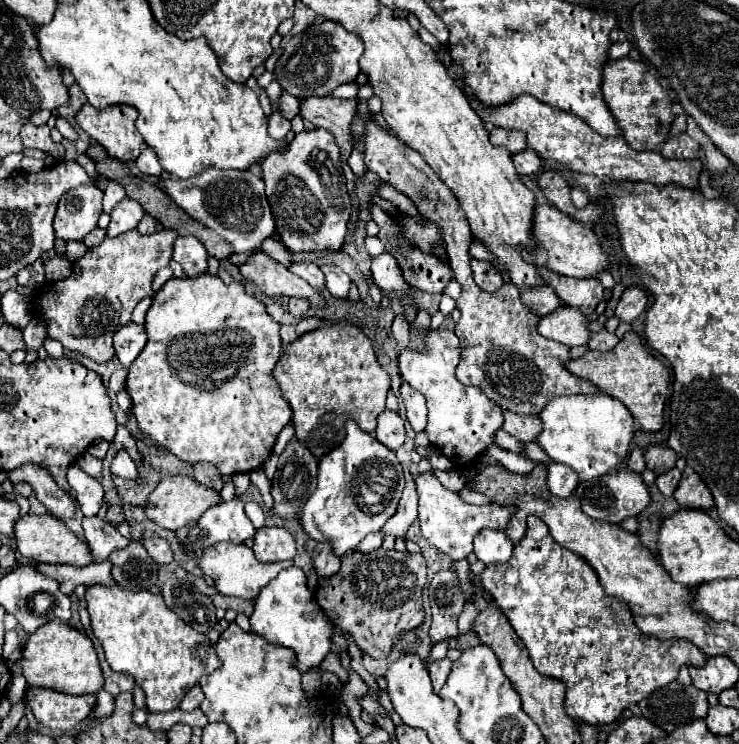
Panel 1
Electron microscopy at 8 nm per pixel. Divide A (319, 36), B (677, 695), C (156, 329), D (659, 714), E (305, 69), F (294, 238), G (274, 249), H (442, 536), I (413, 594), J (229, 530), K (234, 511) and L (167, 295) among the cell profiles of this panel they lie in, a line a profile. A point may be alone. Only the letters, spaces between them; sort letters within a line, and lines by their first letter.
A E
B D
C L
F
G
H
I
J K

